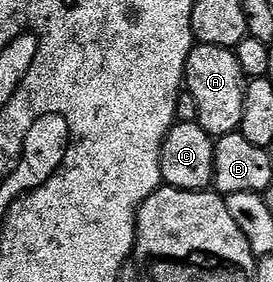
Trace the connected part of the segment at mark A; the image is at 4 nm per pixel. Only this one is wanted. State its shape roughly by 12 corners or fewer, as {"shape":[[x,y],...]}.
{"shape":[[197,44],[183,86],[214,140],[238,133],[247,79],[233,50]]}

